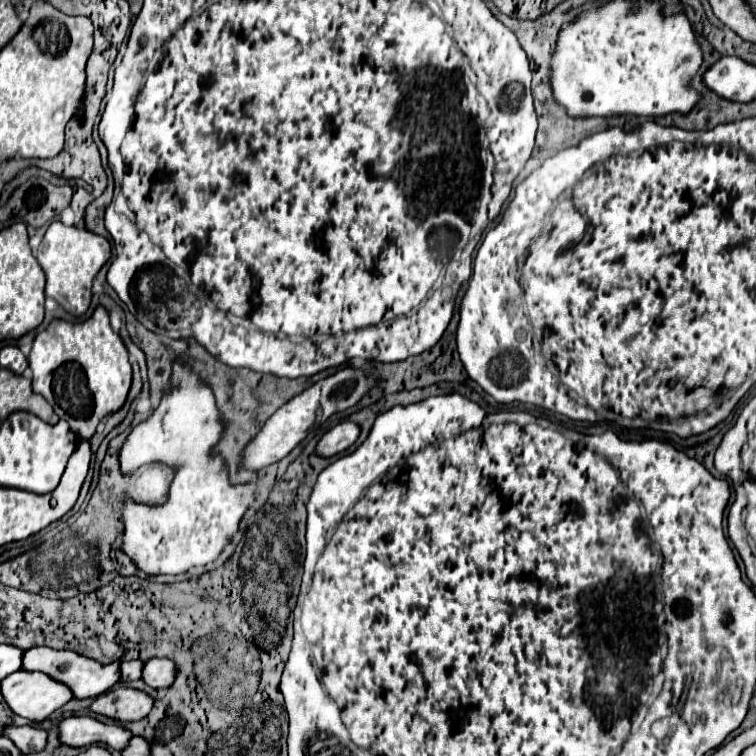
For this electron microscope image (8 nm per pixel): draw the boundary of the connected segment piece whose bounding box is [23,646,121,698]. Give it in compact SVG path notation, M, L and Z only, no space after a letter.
M35 646L35 648L27 650L23 656L23 670L29 670L29 672L39 670L39 672L49 674L51 678L67 684L73 690L75 698L97 698L121 682L121 660L115 660L111 664L101 664L101 662L81 656L77 652L53 650L47 646Z

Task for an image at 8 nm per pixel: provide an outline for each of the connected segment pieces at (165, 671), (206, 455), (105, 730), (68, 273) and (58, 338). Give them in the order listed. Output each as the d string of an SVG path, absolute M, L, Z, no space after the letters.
M151 658L143 670L143 680L151 688L169 688L177 678L177 664L169 658Z
M181 356L173 362L173 374L169 380L169 386L163 392L159 408L147 418L145 422L137 424L127 440L121 446L119 452L119 464L123 474L131 474L139 466L145 464L165 464L175 470L175 478L171 482L169 498L165 504L149 506L149 504L137 504L135 500L125 500L123 506L123 552L133 560L133 564L143 570L147 576L157 574L185 574L195 566L207 568L211 566L223 548L237 536L239 524L249 508L255 504L255 482L245 484L231 484L229 482L229 470L225 464L225 458L221 454L213 454L213 448L219 444L225 426L219 414L219 408L215 404L215 394L211 392L209 384L199 378L199 374L191 366L191 356Z
M71 716L59 724L61 742L67 746L91 746L91 744L105 744L117 752L129 746L133 734L115 724L103 724L91 716Z
M53 222L37 250L37 260L47 276L45 294L55 298L67 312L81 316L91 304L91 286L93 278L101 266L111 258L111 244L107 238L89 232L87 228L65 226L63 222Z
M97 306L85 322L53 320L33 340L29 354L33 392L45 396L55 414L63 418L79 438L91 438L103 416L117 412L131 386L129 352L119 334L111 330L109 314Z

